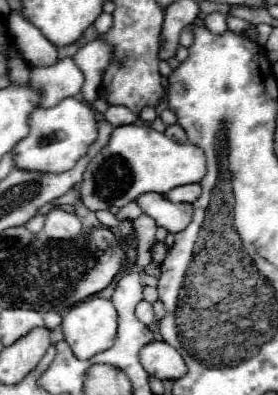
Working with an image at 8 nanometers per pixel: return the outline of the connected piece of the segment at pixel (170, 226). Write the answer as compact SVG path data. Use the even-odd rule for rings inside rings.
M142 193L136 199L136 203L160 227L164 227L172 233L186 229L186 225L192 221L192 205L190 203L172 203L168 199L162 199L160 193Z

